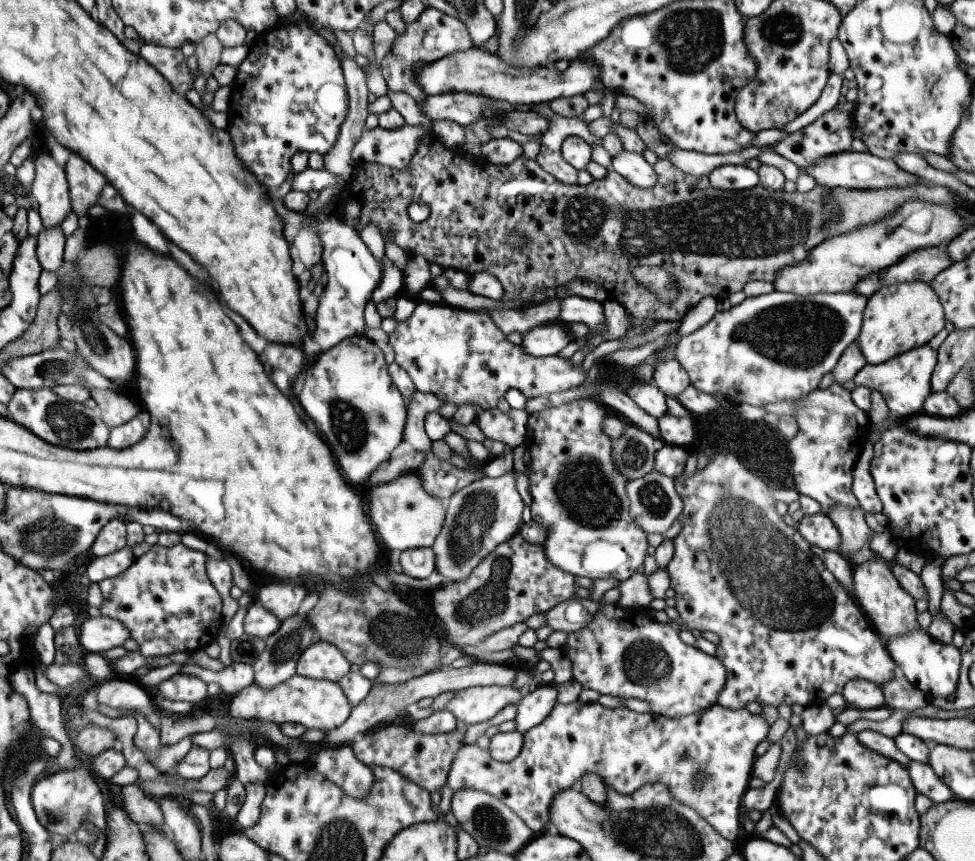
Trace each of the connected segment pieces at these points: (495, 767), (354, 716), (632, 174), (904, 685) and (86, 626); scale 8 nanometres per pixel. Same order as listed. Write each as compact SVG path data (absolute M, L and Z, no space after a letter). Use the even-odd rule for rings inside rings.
M556 702L541 722L523 733L521 750L512 762L492 760L488 749L477 743L461 745L450 763L446 785L452 792L465 787L493 795L521 818L529 830L538 834L549 824L549 805L553 795L569 787L579 787L585 773L597 774L605 788L619 794L633 793L645 783L661 782L667 785L673 799L693 808L717 834L733 841L739 832L739 798L748 788L747 782L752 776L755 747L766 738L767 730L769 725L763 715L751 714L745 708L726 709L717 704L672 719L651 711L637 713L627 707L605 708L597 702Z
M472 662L470 665L459 668L440 668L411 678L401 684L377 684L370 686L367 696L351 707L349 717L341 723L336 729L331 729L324 734L321 741L327 745L343 745L351 744L352 740L365 734L377 722L387 719L395 719L395 714L400 710L407 710L408 707L414 706L421 698L430 696L434 698L439 694L449 691L461 690L472 686L513 686L515 670L509 668L505 664L497 664L493 662Z
M621 150L611 157L611 168L627 182L639 188L656 185L657 176L652 166L637 152Z
M895 668L893 679L885 681L880 689L884 696L884 706L890 710L897 708L912 711L929 703L930 697L909 683L899 668Z
M87 618L78 626L76 639L87 653L98 653L113 647L123 646L123 641L129 637L128 631L111 618Z

